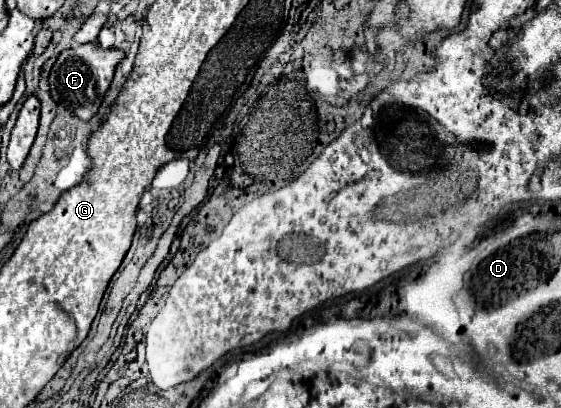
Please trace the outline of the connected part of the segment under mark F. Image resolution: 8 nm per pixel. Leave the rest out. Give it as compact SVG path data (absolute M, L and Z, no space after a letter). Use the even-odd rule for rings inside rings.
M96 42L64 50L50 72L50 92L52 92L54 102L72 110L80 120L90 120L98 112L102 98L112 82L116 64L122 58L124 58L122 50L116 50L116 48L104 50Z

